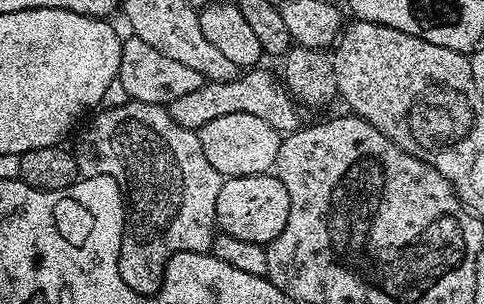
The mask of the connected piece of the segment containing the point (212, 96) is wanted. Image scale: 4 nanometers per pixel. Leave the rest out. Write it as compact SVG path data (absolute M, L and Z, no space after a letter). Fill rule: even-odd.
M251 68L240 73L233 80L224 82L204 81L201 88L196 88L194 92L189 92L169 103L171 118L181 128L189 128L196 132L205 124L210 124L212 120L218 120L220 116L233 116L234 114L257 116L260 120L265 120L265 124L269 124L274 130L280 132L299 129L301 125L300 107L282 81L276 75L274 78L269 71L263 69Z

